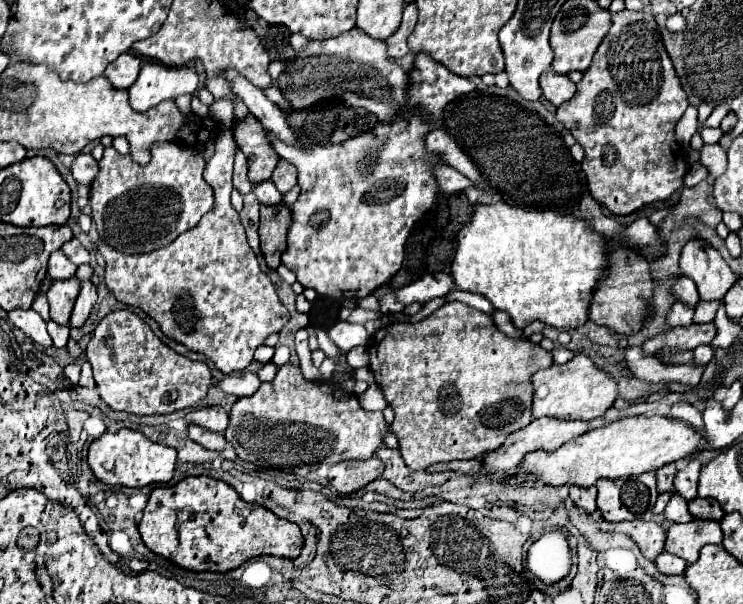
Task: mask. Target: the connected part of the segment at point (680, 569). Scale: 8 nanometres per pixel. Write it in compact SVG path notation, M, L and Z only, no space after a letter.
M662 553L656 559L656 567L660 569L660 573L666 573L666 575L682 575L688 567L688 561L680 559L676 555L670 555L670 553Z

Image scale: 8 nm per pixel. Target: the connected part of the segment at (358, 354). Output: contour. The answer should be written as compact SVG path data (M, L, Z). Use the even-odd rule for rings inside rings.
M358 346L354 347L352 351L346 353L346 361L350 367L358 369L358 367L366 367L368 365L368 353L366 353L366 347Z

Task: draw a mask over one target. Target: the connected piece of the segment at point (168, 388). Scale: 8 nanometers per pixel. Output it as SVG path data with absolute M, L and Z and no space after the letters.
M132 311L108 313L92 333L86 357L94 369L100 397L114 411L134 415L164 415L194 407L206 397L212 375L206 363L190 361L166 347L152 329Z

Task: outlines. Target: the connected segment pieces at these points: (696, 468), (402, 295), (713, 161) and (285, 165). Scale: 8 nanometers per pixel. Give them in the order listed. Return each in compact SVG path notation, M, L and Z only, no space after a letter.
M692 459L692 461L688 461L686 467L682 467L676 473L674 489L686 501L692 501L692 499L698 497L698 477L700 477L700 469L702 469L702 463L698 459Z
M430 273L430 275L424 275L422 279L410 283L410 285L404 285L400 291L398 291L398 299L406 305L410 303L426 303L434 297L442 297L442 295L448 295L452 289L456 287L456 283L452 281L452 275L450 273Z
M704 143L700 149L700 163L708 167L712 177L720 177L720 173L724 173L727 167L726 151L718 143L714 145Z
M284 159L278 161L274 173L272 173L272 183L280 193L290 191L296 185L296 167Z

